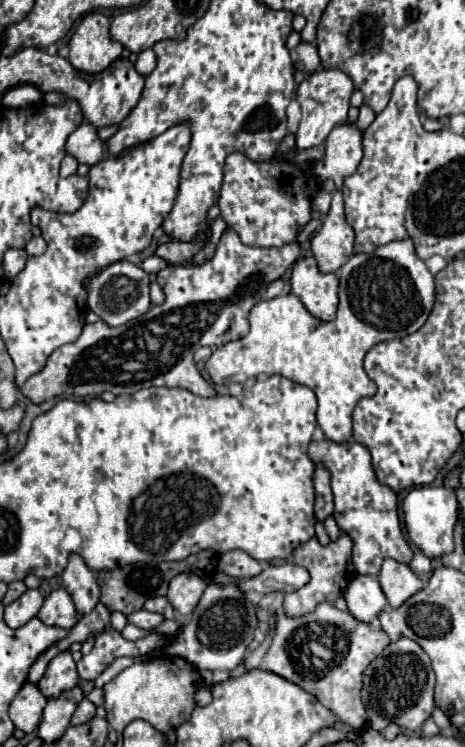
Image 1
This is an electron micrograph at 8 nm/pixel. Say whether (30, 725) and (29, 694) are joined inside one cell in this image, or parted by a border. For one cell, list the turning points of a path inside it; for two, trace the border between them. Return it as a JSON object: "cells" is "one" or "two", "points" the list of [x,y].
{"cells":"one","points":[[31,709]]}

